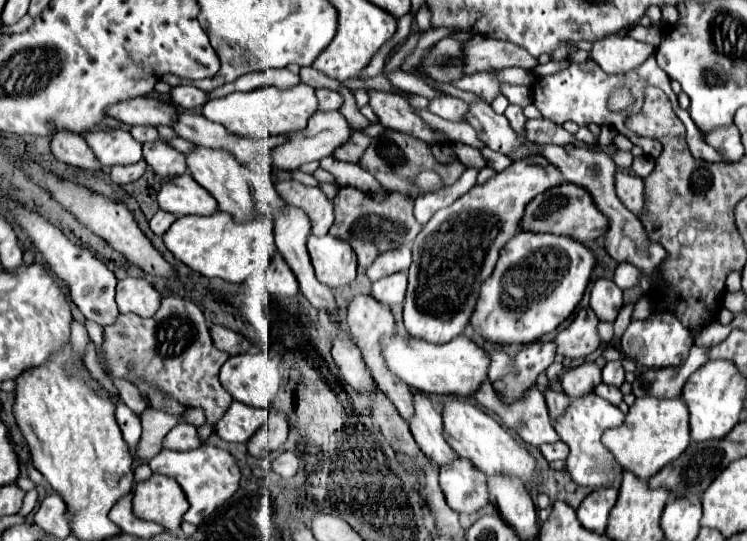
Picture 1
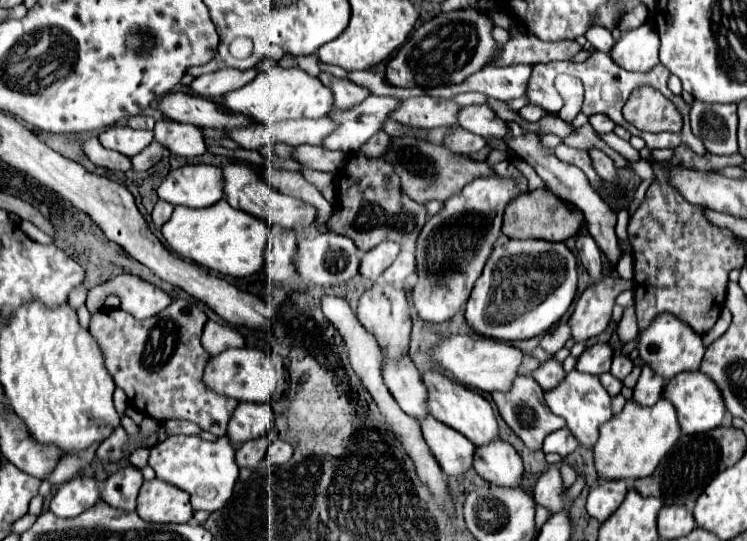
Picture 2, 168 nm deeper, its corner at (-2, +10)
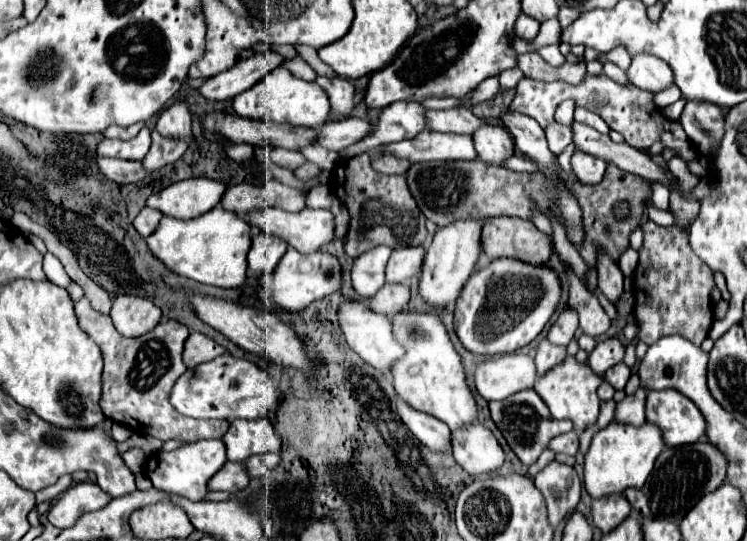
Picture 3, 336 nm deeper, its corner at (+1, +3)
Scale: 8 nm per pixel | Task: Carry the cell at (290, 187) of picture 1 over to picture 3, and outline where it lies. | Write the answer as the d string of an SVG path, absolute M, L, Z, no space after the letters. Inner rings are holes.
M279 181L241 183L229 187L221 203L225 209L235 211L237 215L247 215L255 207L281 207L285 211L301 211L307 207L307 193Z

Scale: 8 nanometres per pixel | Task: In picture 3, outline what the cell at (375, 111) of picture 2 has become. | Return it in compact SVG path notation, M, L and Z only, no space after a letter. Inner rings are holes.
M397 101L379 111L377 123L373 129L351 147L339 151L343 159L351 159L363 153L369 153L377 147L397 143L401 139L413 139L419 131L425 129L425 109L419 103Z

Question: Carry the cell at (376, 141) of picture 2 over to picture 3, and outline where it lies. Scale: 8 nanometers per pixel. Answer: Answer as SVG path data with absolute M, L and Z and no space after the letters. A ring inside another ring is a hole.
M383 155L383 157L379 157L379 159L373 159L371 161L371 167L375 169L375 171L379 171L379 173L385 173L385 175L393 175L393 173L405 173L407 169L409 169L409 161L405 161L405 159L397 159L397 157L393 157L393 155Z

